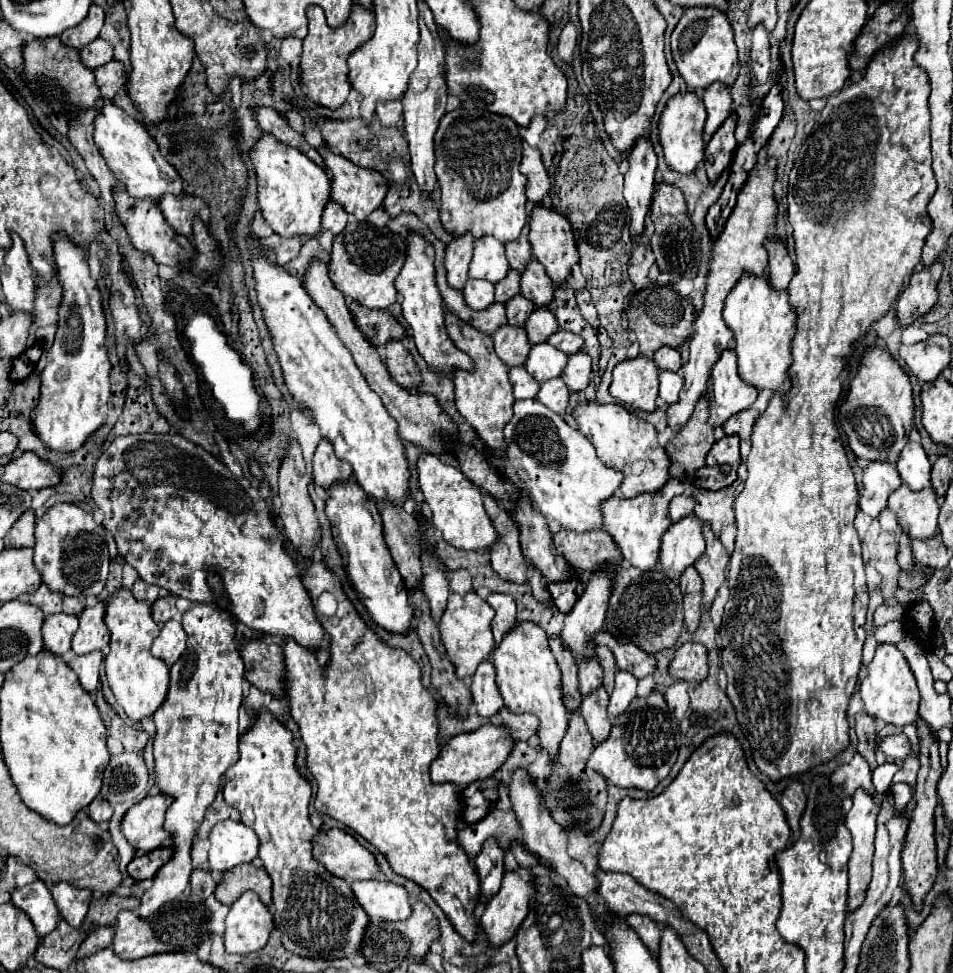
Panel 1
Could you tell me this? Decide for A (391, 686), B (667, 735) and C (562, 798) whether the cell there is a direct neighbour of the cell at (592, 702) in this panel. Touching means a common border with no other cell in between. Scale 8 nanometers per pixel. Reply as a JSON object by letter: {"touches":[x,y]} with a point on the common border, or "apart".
{"A":"apart","B":{"touches":[611,722]},"C":{"touches":[587,726]}}

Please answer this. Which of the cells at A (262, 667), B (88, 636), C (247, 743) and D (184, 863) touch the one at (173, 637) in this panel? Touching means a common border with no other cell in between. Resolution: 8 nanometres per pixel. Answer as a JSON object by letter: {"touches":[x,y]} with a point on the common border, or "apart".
{"A":"apart","B":"apart","C":"apart","D":{"touches":[186,643]}}

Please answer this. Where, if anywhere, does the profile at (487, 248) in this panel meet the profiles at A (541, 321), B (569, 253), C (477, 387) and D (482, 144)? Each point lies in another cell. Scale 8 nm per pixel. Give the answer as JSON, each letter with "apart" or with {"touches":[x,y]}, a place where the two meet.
{"A":"apart","B":"apart","C":"apart","D":{"touches":[493,237]}}

